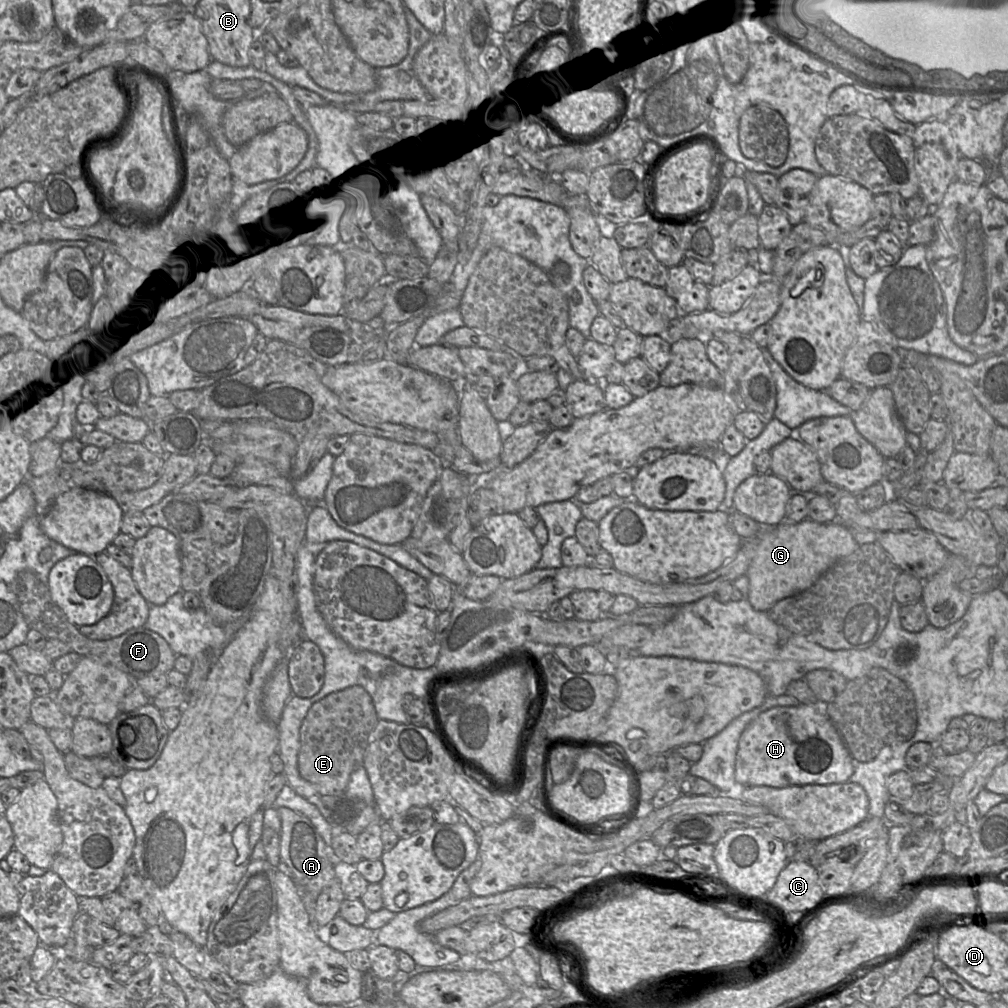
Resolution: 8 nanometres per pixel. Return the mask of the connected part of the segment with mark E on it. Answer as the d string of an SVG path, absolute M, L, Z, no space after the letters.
M360 686L329 694L311 706L300 728L298 770L305 780L316 787L318 796L343 795L352 773L363 765L369 737L378 721L371 696Z

